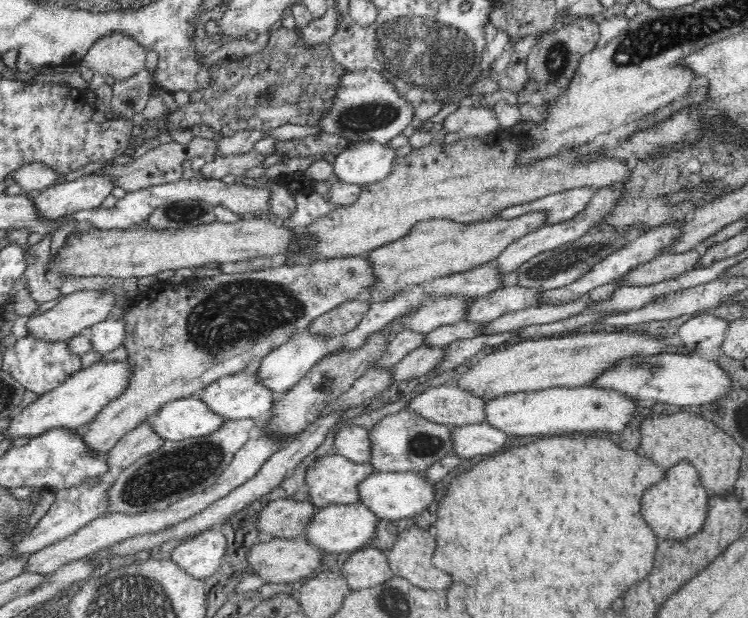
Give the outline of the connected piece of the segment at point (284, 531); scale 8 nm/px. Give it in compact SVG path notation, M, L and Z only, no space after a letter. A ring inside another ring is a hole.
M293 498L274 499L259 511L256 528L274 538L300 538L316 510L310 502L297 502Z

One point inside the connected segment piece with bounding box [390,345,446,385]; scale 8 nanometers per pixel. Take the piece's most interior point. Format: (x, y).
(417, 363)

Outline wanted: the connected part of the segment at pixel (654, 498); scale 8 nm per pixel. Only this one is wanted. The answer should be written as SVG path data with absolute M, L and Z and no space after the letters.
M681 460L667 470L666 478L662 482L653 484L642 494L642 516L656 532L656 536L684 540L702 528L707 515L708 499L696 467L690 461Z

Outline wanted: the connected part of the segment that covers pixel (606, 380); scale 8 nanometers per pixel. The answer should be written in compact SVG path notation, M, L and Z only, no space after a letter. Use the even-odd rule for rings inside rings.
M680 353L657 355L636 355L618 361L613 367L606 369L600 378L591 385L604 390L617 390L630 398L639 400L656 400L664 404L676 406L708 406L712 400L722 398L731 389L730 379L726 372L712 360L704 360L698 356L680 356Z

